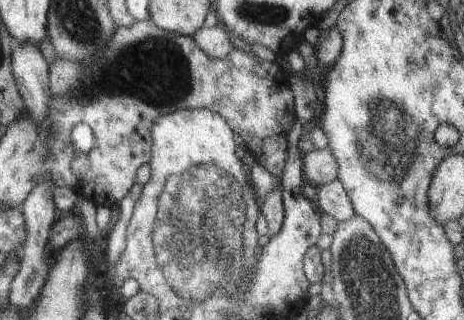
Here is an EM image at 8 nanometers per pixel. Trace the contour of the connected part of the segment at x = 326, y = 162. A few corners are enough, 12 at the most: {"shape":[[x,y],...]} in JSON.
{"shape":[[328,146],[302,156],[303,179],[315,188],[336,178]]}

